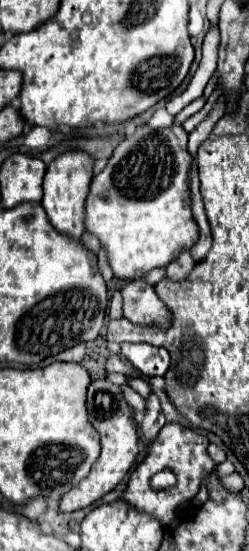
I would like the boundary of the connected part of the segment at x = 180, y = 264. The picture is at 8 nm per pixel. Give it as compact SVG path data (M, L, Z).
M188 252L176 256L164 270L166 270L166 278L168 280L184 280L184 276L188 276L188 272L194 268L194 260Z

